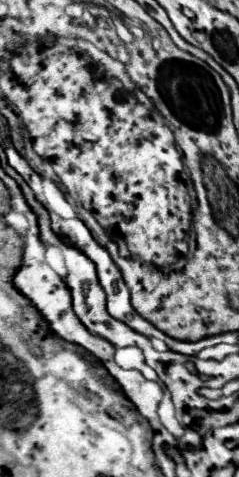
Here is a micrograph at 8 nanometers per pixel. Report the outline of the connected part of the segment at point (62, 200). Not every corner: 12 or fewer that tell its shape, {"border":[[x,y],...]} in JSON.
{"border":[[46,193],[46,209],[74,217],[74,205],[64,193]]}

